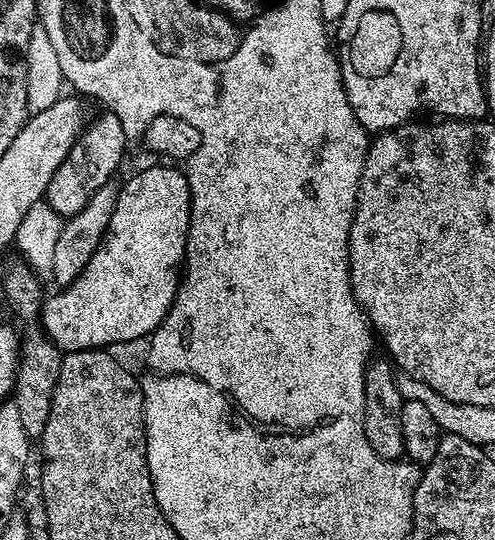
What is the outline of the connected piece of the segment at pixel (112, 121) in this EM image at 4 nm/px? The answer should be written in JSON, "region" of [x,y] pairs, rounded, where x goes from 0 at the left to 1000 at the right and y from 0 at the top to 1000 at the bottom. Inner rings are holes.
{"region":[[[220,206],[208,207],[208,217],[198,217],[180,226],[160,254],[149,278],[121,302],[113,324],[105,324],[105,339],[97,339],[89,370],[113,391],[119,402],[139,406],[170,391],[178,372],[202,346],[224,341],[230,319],[246,306],[246,289],[255,283],[257,233],[238,211]]]}

